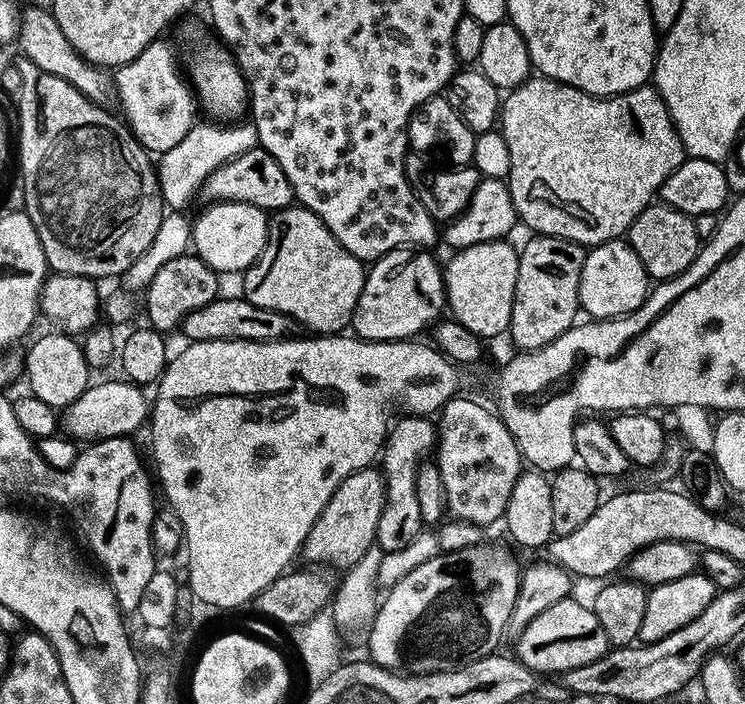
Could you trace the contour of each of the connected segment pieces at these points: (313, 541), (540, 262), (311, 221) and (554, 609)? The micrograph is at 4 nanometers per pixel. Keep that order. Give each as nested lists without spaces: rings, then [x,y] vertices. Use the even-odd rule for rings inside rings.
[[[369,466],[351,472],[334,490],[330,502],[326,502],[322,514],[314,522],[310,534],[304,540],[303,555],[308,555],[312,562],[333,560],[345,569],[353,567],[376,544],[376,531],[387,493],[388,485],[379,467]]]
[[[557,236],[531,237],[519,249],[518,278],[512,303],[510,337],[520,350],[535,350],[554,342],[577,323],[580,306],[580,279],[585,249],[572,240]]]
[[[303,206],[281,208],[271,217],[268,243],[255,264],[243,273],[243,299],[254,306],[281,312],[316,334],[340,334],[352,323],[366,268],[336,243],[318,217]]]
[[[575,598],[554,602],[554,606],[542,610],[542,614],[538,614],[538,618],[530,621],[526,630],[515,637],[514,644],[516,659],[537,674],[574,670],[578,666],[586,666],[586,662],[601,660],[610,650],[606,630],[602,630],[591,607],[587,603],[579,604]]]

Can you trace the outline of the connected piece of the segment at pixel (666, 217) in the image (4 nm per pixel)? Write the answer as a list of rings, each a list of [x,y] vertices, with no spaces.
[[[653,202],[640,211],[638,218],[634,218],[626,233],[626,240],[653,281],[673,280],[694,263],[696,253],[702,247],[696,224],[697,221],[686,213],[674,210],[666,203]]]

